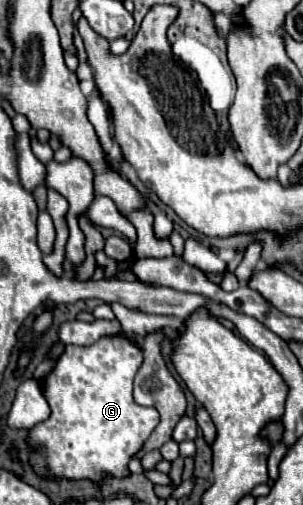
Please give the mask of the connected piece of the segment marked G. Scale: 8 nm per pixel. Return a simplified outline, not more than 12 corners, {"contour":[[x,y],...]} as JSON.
{"contour":[[66,346],[30,432],[40,474],[98,480],[160,422],[132,398],[140,348]]}

